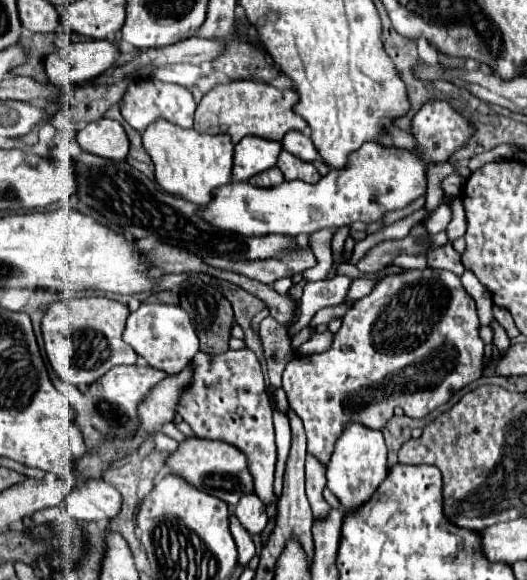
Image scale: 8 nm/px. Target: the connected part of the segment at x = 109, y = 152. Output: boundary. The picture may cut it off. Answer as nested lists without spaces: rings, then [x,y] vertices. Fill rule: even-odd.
[[[110,118],[88,122],[78,132],[78,144],[84,152],[92,152],[108,160],[124,160],[128,156],[128,136],[122,124]]]

